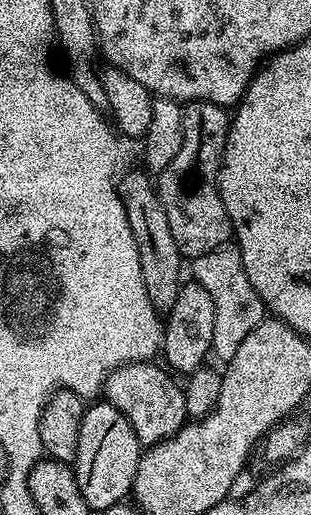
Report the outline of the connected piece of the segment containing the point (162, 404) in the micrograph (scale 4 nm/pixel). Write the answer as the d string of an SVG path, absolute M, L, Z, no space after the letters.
M126 363L108 376L104 388L105 402L120 409L120 413L128 417L143 448L153 447L155 443L170 439L188 421L185 390L165 366L157 367L155 363Z

